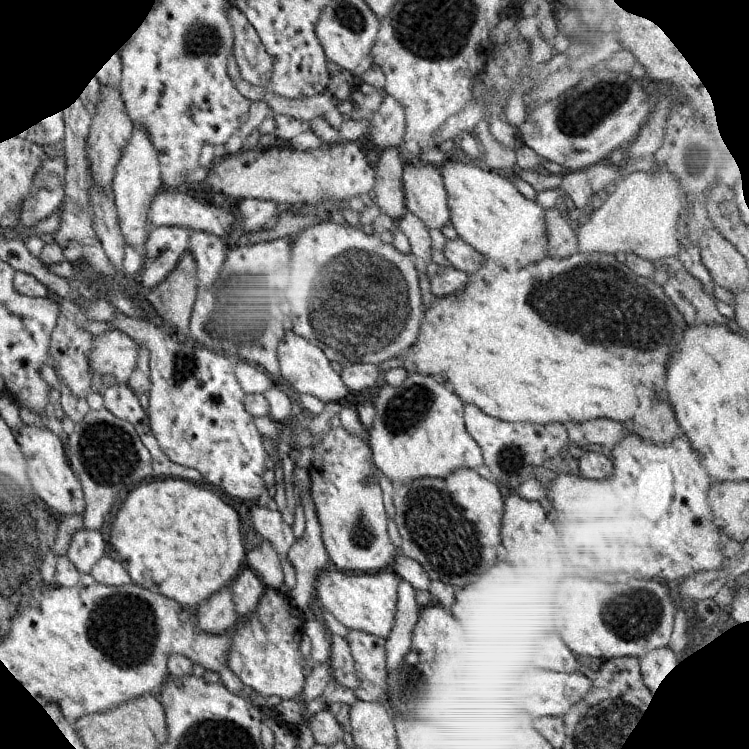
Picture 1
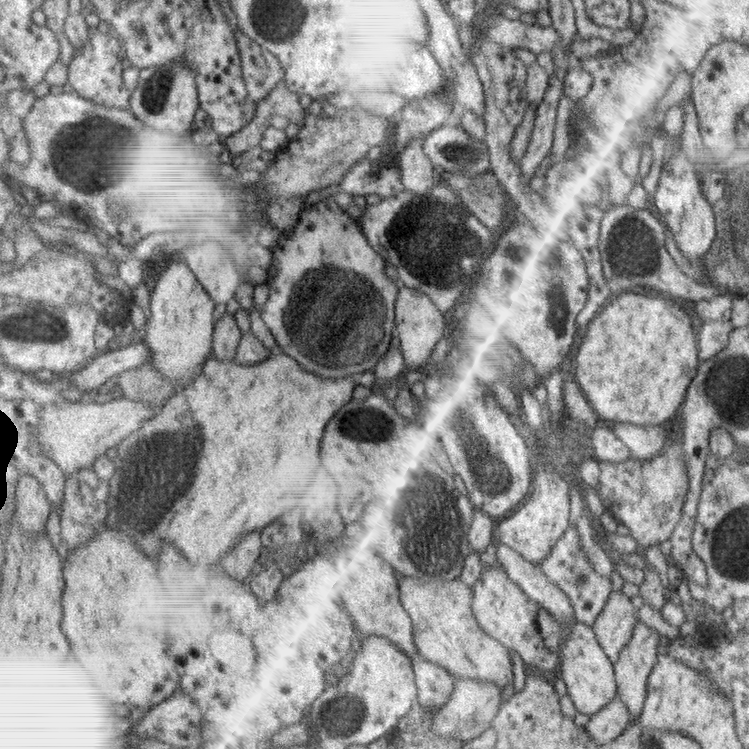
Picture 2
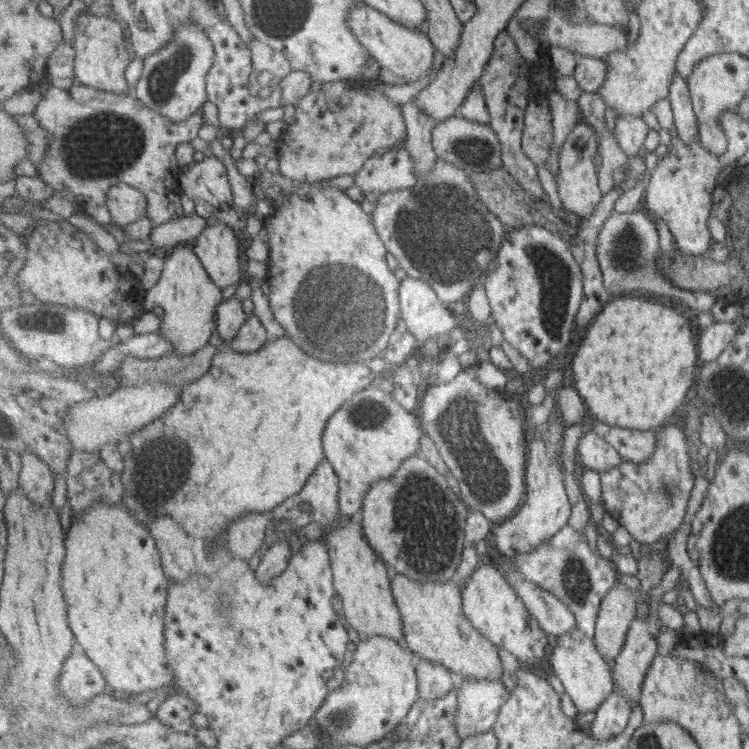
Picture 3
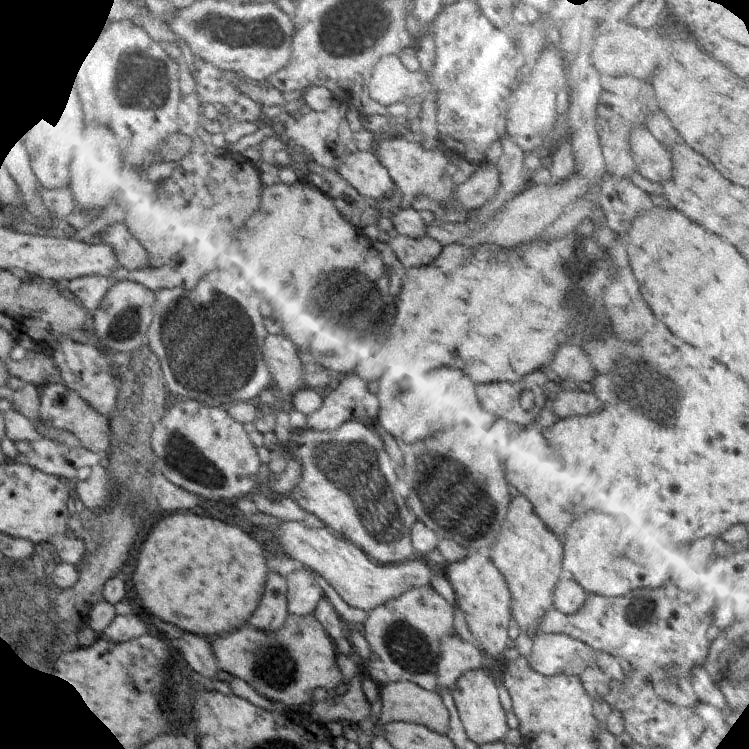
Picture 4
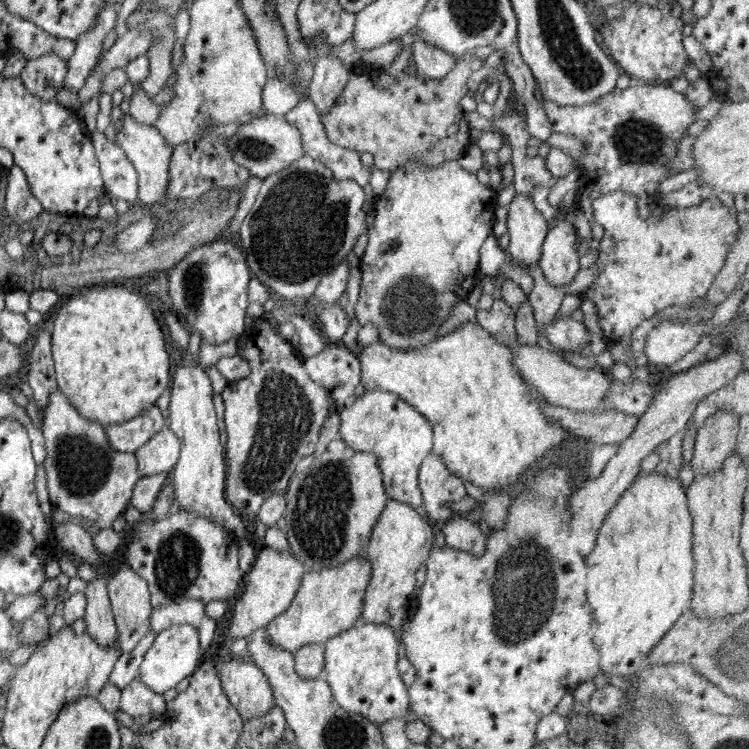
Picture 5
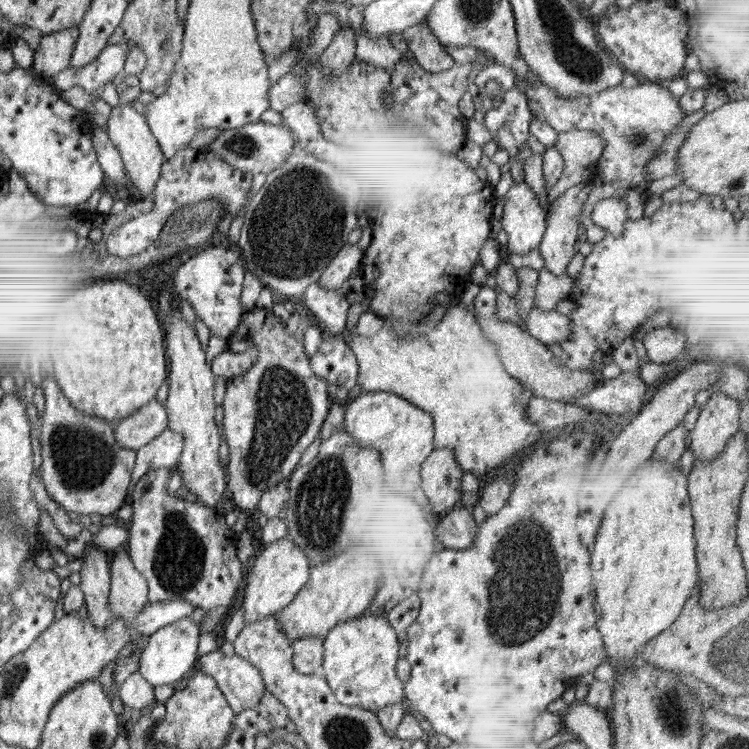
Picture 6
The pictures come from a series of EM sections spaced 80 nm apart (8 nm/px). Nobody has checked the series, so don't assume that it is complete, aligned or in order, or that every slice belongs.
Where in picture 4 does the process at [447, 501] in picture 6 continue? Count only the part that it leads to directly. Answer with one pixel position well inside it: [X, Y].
[501, 400]

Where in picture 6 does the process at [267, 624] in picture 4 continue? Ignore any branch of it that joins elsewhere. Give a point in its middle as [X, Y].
[133, 432]

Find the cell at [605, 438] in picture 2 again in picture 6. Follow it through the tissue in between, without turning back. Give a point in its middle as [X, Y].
[160, 453]

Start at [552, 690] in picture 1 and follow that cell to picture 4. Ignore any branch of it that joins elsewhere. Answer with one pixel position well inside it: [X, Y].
[551, 655]

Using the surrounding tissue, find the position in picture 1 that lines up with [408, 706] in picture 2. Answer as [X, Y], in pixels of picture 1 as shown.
[574, 649]

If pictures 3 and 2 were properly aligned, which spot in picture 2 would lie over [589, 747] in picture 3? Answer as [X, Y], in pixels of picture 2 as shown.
[593, 740]

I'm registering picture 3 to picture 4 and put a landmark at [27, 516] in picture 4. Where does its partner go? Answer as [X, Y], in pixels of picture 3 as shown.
[694, 186]

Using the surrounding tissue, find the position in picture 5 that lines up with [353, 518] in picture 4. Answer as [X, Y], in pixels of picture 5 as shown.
[246, 450]

